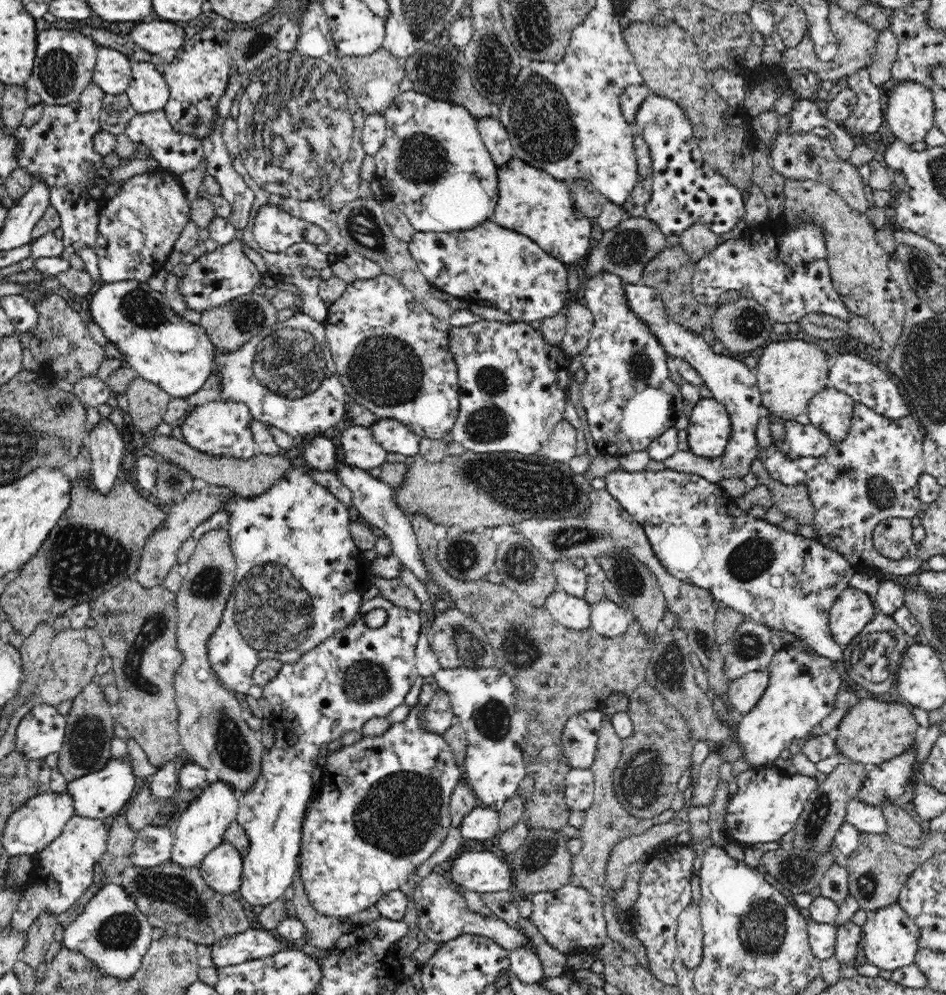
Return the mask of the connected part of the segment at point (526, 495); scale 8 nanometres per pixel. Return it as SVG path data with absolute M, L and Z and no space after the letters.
M465 451L461 456L447 455L443 461L438 463L430 463L416 455L408 462L408 470L403 480L403 483L397 488L397 503L398 506L406 513L410 514L411 518L416 515L424 515L434 524L444 525L445 527L458 526L463 531L473 532L478 530L490 530L493 527L503 525L518 525L521 521L531 519L553 519L553 520L568 520L570 518L586 518L588 509L590 509L591 500L589 494L593 491L591 480L583 474L576 474L566 463L558 463L551 459L545 458L544 453L531 456L518 456L516 452L504 453L496 452L496 454L476 454L474 452Z

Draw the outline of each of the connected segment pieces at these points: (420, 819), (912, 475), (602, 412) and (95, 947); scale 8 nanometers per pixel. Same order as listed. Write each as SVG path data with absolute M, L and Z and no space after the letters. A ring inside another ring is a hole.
M430 685L421 686L418 704L410 706L404 721L390 724L390 728L386 728L386 732L382 732L380 736L363 736L352 745L344 745L338 750L325 751L326 761L322 766L325 775L317 785L318 798L313 802L312 808L305 816L299 852L299 872L302 875L303 886L312 907L316 911L328 916L349 918L352 914L362 912L375 905L388 892L399 890L403 884L407 884L408 876L416 871L424 861L428 860L434 854L434 850L448 836L451 827L449 800L460 779L464 778L464 772L462 766L453 757L453 752L444 735L432 732L429 728L424 728L421 725L421 710L431 701L432 695L433 690Z
M855 404L848 436L842 442L834 443L823 456L792 460L772 444L768 448L759 446L757 459L765 464L770 477L779 483L807 485L816 509L813 524L817 536L815 540L842 553L856 573L879 569L894 575L911 575L919 570L924 560L919 556L890 560L880 555L873 547L872 533L882 520L902 518L910 521L920 512L919 476L925 472L923 440L926 436L920 425L919 420L914 420L910 415L892 420L878 415L864 404Z
M602 270L583 280L586 285L584 300L595 321L590 340L582 352L587 379L582 383L581 393L594 445L600 454L616 458L632 452L647 451L656 436L642 438L640 434L636 434L632 426L626 426L626 420L622 418L618 406L626 406L624 398L634 396L645 388L660 388L660 382L669 376L666 366L668 358L646 323L628 308L624 282L619 276ZM626 432L640 438L626 438Z
M113 879L64 930L61 944L65 948L81 952L110 976L130 978L140 968L140 962L152 944L153 928L147 916L138 910L134 900Z

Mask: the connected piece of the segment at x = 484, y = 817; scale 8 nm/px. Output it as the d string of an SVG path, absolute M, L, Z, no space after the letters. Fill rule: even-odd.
M476 807L470 810L459 829L466 840L490 840L499 830L499 811L493 808Z

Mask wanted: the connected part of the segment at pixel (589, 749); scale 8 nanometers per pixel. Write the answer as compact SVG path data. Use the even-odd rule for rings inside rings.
M590 709L572 715L566 722L558 748L565 751L571 768L589 769L592 766L603 717L600 709Z

